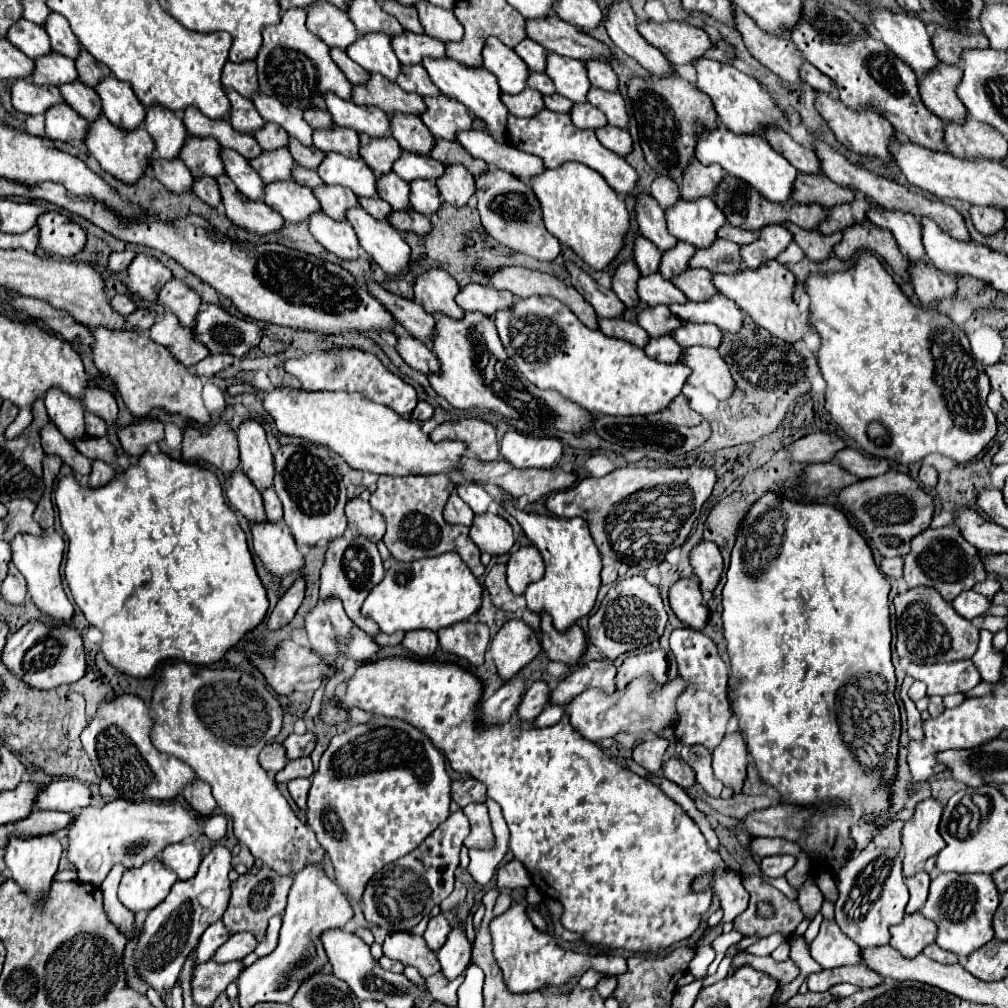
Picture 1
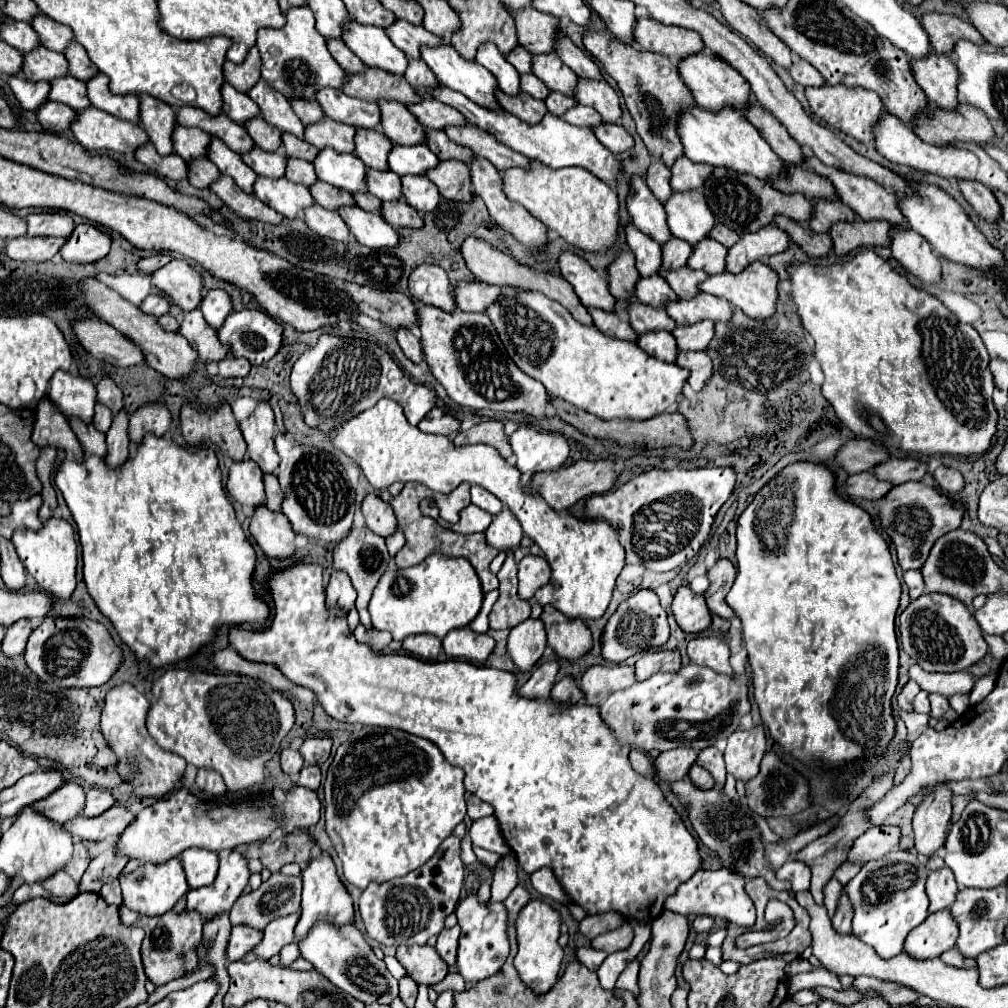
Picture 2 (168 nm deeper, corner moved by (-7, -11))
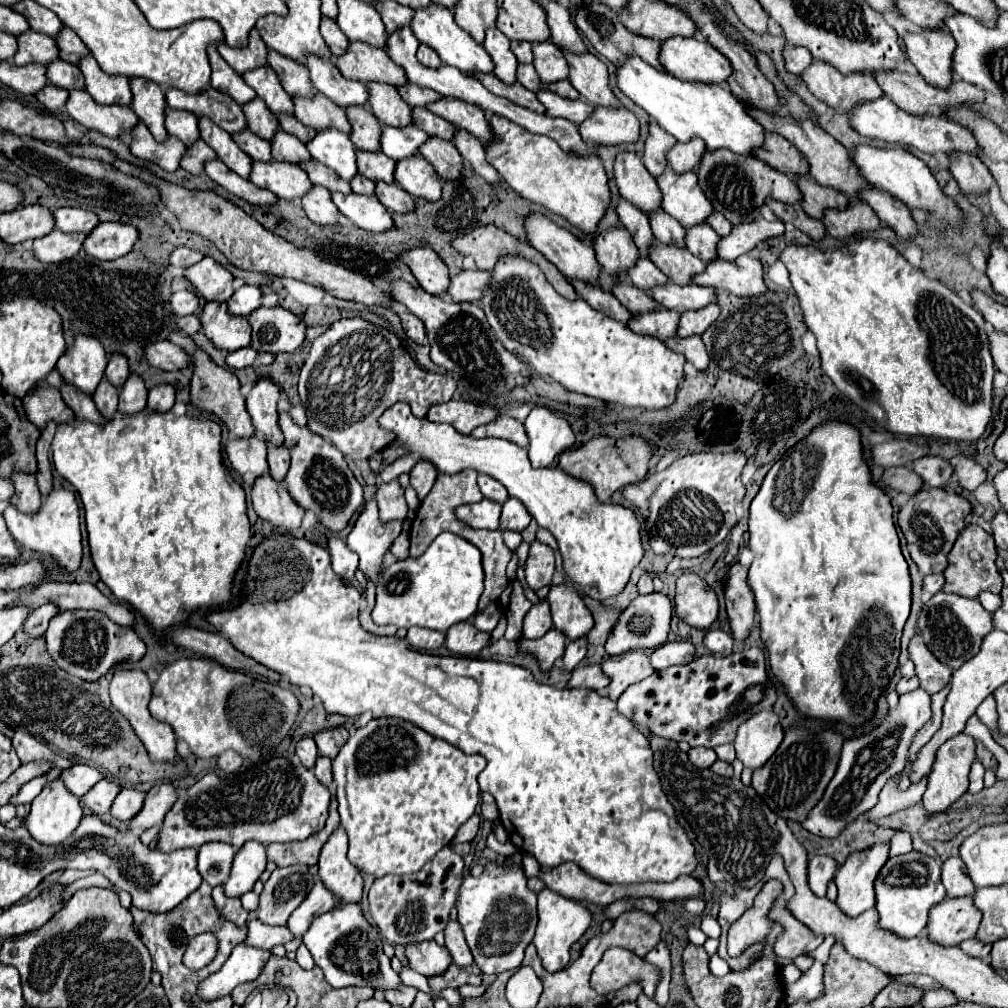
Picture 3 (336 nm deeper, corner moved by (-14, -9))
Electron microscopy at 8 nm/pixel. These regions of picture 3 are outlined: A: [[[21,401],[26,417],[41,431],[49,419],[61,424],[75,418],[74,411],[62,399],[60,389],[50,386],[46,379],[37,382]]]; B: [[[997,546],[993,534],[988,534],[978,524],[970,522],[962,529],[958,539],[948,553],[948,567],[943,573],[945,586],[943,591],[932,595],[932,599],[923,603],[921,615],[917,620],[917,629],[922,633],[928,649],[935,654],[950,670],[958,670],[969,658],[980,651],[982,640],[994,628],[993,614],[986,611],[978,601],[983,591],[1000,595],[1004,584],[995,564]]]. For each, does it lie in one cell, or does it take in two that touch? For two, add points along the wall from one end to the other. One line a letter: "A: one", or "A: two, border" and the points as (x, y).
A: one
B: two, border (943, 591), (960, 595), (976, 599)

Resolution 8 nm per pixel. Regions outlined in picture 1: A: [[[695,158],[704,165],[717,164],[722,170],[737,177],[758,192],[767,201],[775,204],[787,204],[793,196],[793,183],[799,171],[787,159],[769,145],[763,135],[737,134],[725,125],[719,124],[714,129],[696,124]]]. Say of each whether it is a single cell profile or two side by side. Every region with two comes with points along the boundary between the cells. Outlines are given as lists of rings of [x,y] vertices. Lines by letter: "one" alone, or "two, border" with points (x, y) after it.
A: one

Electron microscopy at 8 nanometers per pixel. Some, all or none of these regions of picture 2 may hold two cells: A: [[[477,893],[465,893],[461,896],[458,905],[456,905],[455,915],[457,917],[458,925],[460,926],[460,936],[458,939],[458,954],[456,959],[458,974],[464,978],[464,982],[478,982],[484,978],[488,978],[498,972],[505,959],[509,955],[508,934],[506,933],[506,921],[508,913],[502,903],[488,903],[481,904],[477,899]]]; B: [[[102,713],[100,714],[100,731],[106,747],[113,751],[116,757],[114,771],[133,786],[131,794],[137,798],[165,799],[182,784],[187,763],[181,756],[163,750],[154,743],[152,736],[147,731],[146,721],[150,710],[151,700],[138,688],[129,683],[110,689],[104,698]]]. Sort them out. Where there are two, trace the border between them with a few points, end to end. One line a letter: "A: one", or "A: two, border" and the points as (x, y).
A: one
B: one

